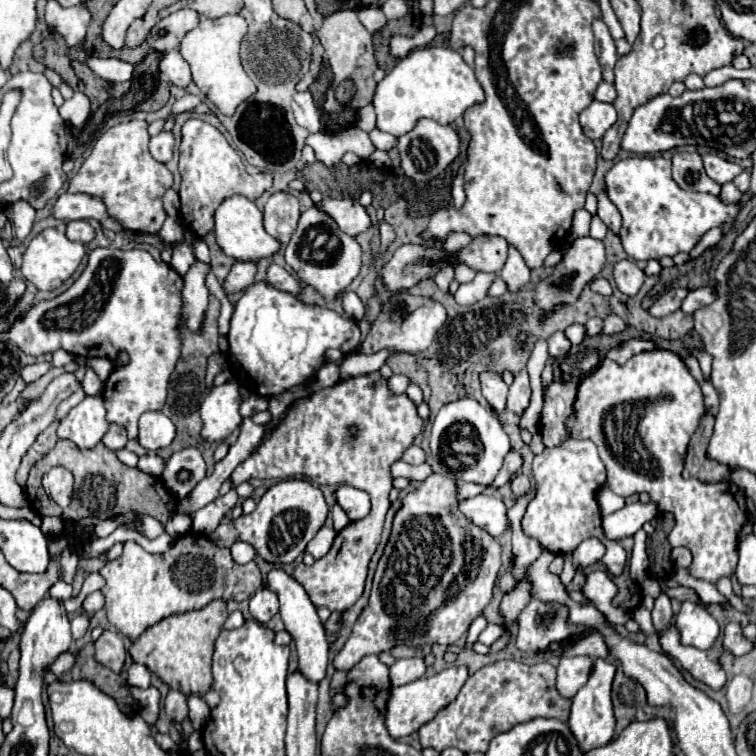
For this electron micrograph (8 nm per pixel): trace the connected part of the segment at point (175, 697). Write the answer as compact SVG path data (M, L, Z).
M170 690L164 700L164 710L170 722L182 724L182 720L188 716L188 702L186 696L180 690Z

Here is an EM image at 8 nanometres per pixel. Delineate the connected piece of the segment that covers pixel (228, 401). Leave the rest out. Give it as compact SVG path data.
M236 382L212 388L200 406L200 418L202 418L200 438L204 442L226 440L242 422L242 416L238 414L240 404L242 396Z

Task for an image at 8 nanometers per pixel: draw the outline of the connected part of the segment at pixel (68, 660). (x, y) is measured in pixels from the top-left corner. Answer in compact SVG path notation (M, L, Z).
M62 652L62 654L48 666L48 672L56 674L56 676L60 678L62 674L68 674L72 666L74 666L74 654L72 654L72 652Z

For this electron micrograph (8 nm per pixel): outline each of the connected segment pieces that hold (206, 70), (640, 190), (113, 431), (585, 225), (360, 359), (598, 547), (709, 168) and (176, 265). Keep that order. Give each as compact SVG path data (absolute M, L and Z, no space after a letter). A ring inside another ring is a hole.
M240 14L222 16L218 20L202 18L200 24L184 36L180 44L180 52L175 50L175 54L187 70L190 72L192 68L194 84L200 88L200 92L204 92L204 96L212 104L216 104L216 108L224 116L232 116L232 112L236 112L236 108L256 92L254 82L248 78L248 74L240 64L240 44L246 30L248 30L246 20Z
M662 156L616 162L606 174L606 194L622 214L620 240L626 254L634 260L658 260L662 256L690 252L710 228L720 228L722 234L728 234L742 210L738 202L724 204L718 196L682 190L672 180L670 160Z
M110 424L110 428L108 428L102 444L104 444L106 448L110 448L110 450L120 450L120 448L126 446L126 442L128 442L128 438L126 438L124 428L118 426L118 424Z
M582 208L574 214L574 220L572 220L572 226L568 230L568 242L574 242L576 238L582 238L582 236L588 236L588 230L590 230L590 220L592 216Z
M380 350L376 354L362 354L362 352L348 354L340 364L340 380L348 380L380 370L380 366L386 362L390 354L392 354L390 350Z
M588 538L584 540L574 552L572 552L572 562L574 568L586 568L596 564L604 556L604 544L598 538Z
M716 154L704 156L704 168L706 168L706 174L718 184L726 184L742 172L742 166L738 166L736 162L730 162L726 158L720 158Z
M186 230L186 242L172 248L172 262L170 262L170 266L172 266L180 276L184 276L184 274L188 272L188 268L190 268L190 266L194 264L194 260L196 260L196 256L194 256L194 252L192 252L194 238L196 238L196 236L194 236L190 230Z

